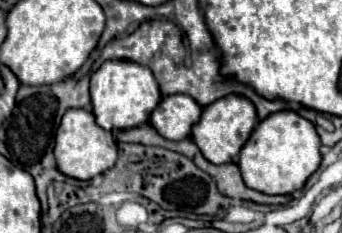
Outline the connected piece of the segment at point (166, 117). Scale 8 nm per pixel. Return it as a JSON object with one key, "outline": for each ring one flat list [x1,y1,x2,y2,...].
{"outline":[[170,94,160,100,150,116,150,124,168,140,188,138,192,126,200,120,202,108,186,94]]}

